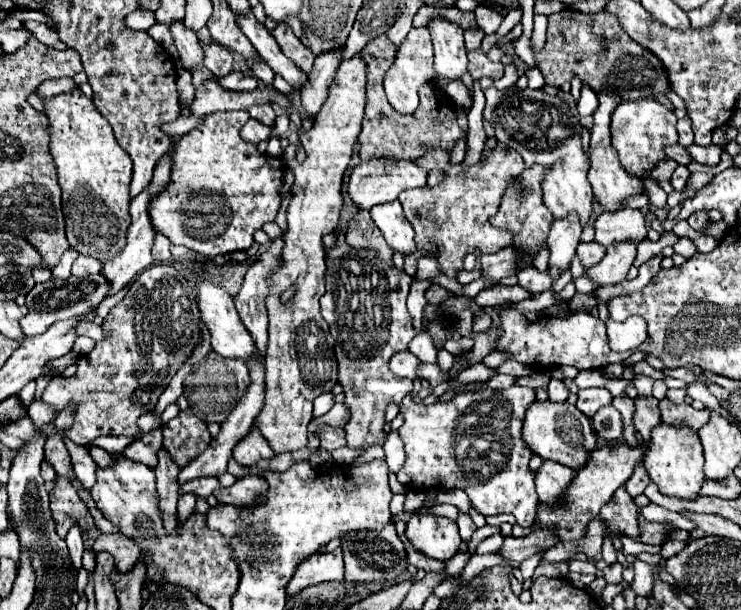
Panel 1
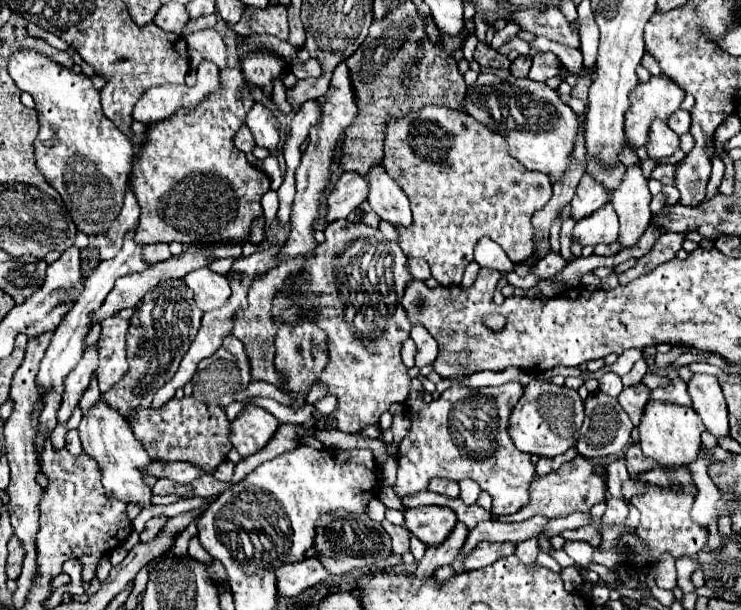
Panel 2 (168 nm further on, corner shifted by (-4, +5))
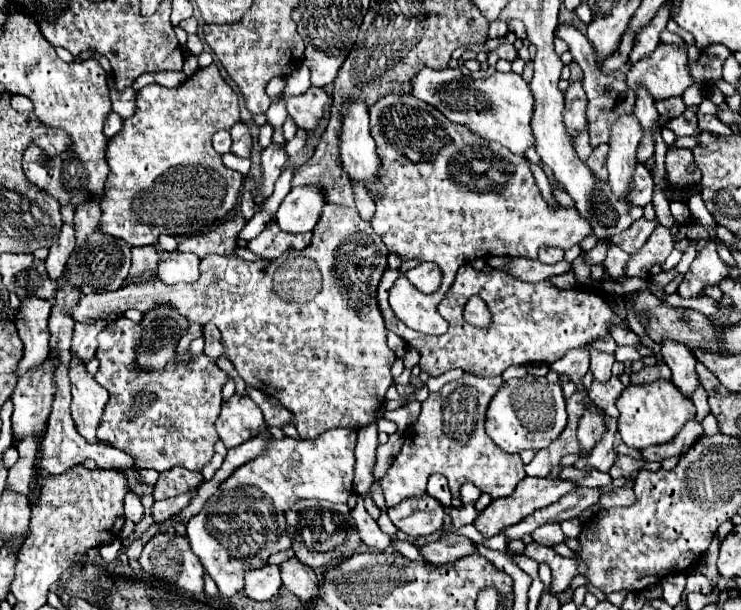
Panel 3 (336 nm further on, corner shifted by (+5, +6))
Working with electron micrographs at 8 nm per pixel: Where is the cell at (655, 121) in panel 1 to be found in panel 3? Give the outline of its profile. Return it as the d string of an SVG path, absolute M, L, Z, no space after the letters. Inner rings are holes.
M660 43L652 55L630 67L626 85L632 91L646 87L654 101L666 101L674 95L682 95L692 85L686 65L686 49Z

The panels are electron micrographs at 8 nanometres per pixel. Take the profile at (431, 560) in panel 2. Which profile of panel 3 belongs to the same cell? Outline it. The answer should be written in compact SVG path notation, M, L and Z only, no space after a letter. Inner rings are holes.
M474 503L462 505L462 507L458 507L458 509L456 509L456 507L452 507L452 509L448 511L448 515L450 515L450 519L452 519L452 529L454 529L454 531L458 531L460 527L474 523L474 519L476 519Z

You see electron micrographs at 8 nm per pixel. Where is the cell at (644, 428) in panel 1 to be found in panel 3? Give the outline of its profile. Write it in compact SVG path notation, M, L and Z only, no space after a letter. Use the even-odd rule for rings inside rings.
M612 377L608 383L598 383L594 381L590 391L588 391L588 397L608 415L608 417L620 417L620 411L616 409L616 401L620 397L620 393L624 391L624 385L618 377Z

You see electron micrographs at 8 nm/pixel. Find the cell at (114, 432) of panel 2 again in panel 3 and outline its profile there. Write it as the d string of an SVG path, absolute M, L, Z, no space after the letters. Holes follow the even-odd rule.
M72 361L70 363L70 385L72 385L72 419L76 423L78 433L96 445L106 445L108 441L100 441L96 437L104 405L108 403L108 391L100 387L94 377L86 373L86 365Z

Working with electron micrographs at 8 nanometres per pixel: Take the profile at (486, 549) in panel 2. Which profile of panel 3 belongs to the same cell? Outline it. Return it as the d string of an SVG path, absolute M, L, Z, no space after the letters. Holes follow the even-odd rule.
M452 533L436 543L428 543L424 547L420 547L420 553L426 557L428 563L446 565L446 563L452 563L460 557L474 555L474 553L478 553L478 549L476 549L474 541L470 541L468 537Z

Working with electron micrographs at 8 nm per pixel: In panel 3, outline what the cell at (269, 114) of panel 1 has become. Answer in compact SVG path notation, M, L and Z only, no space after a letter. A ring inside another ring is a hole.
M238 121L232 129L232 153L238 155L238 157L248 157L250 155L250 149L252 149L252 135L250 135L250 129L244 121Z

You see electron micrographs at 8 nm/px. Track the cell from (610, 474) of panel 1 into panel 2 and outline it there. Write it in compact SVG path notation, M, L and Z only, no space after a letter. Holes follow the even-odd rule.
M577 456L573 462L567 462L559 472L551 472L547 476L535 476L529 490L529 502L521 510L517 510L517 514L497 516L497 520L523 522L537 514L547 516L547 518L561 518L561 516L569 516L571 512L589 512L591 506L607 498L605 480L597 476L593 470L595 470L595 462L589 462L589 458Z

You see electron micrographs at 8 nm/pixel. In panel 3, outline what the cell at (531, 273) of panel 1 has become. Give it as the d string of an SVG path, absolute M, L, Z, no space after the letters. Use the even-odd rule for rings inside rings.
M544 247L544 249L540 249L540 257L538 257L538 261L540 261L540 263L546 263L546 265L554 265L554 263L562 261L562 255L564 255L562 249Z

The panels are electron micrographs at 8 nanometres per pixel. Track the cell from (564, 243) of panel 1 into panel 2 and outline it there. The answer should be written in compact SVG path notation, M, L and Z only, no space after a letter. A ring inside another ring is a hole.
M585 174L577 186L577 192L571 200L571 214L573 218L585 218L595 210L607 204L607 188L601 186L591 174Z

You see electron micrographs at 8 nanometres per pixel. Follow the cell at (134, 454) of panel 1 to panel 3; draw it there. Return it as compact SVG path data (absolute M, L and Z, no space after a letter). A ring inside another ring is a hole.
M174 467L160 473L154 485L154 499L168 499L196 489L202 483L202 475L198 471L190 471L184 467Z

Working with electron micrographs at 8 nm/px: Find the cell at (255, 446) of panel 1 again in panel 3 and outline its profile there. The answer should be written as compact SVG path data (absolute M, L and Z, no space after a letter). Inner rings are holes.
M232 397L222 405L216 431L226 449L238 447L264 429L262 411L250 397Z

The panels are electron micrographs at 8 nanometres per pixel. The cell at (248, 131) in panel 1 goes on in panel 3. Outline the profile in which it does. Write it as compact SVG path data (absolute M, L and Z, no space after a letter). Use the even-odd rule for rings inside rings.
M216 131L214 137L212 137L212 143L214 143L214 149L216 149L220 155L230 153L230 149L232 149L230 131Z

